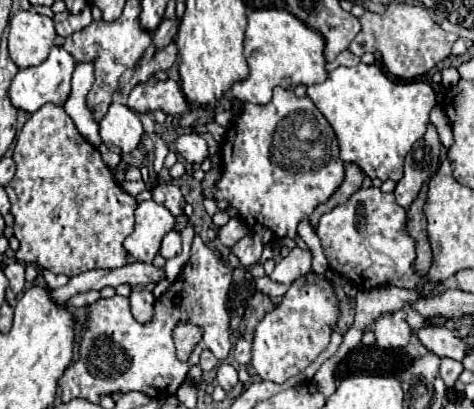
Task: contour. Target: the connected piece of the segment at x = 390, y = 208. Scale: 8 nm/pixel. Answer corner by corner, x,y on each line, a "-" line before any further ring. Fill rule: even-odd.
379,188
357,190
347,202
323,214
317,226
317,236
323,244
323,254
329,262
329,268
349,278
359,290
393,284
405,290
421,288
423,296
433,296
439,286
439,282
425,282
425,276
419,276
413,268
415,242
405,230
405,208
397,206
393,194
383,194

